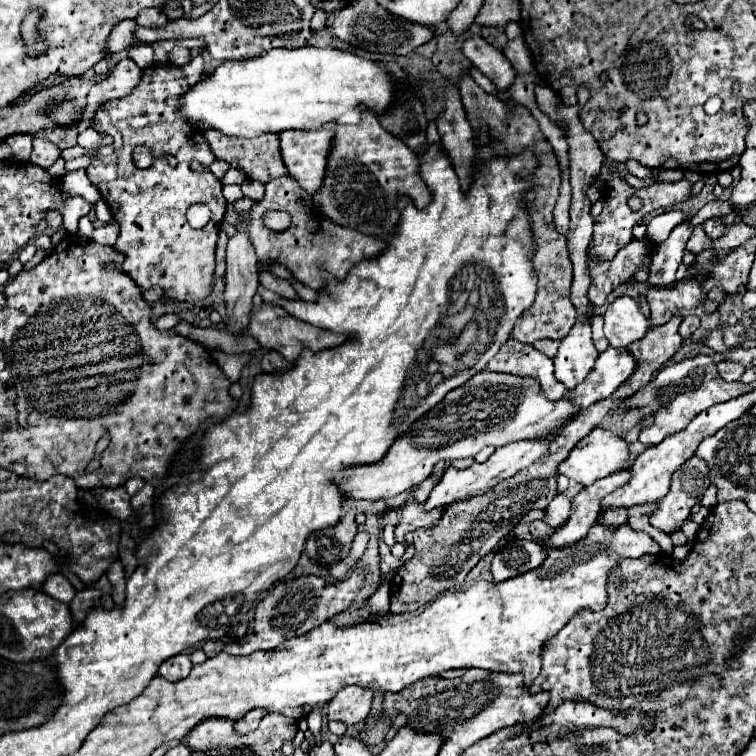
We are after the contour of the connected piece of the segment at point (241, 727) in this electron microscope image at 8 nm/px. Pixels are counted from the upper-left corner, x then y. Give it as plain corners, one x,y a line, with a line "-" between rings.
254,709
254,711
250,711
248,715
244,715
244,717
234,725
234,731
240,733
240,735
252,733
252,731
258,727
258,723
260,723
260,719
262,719
264,715
266,715
264,709

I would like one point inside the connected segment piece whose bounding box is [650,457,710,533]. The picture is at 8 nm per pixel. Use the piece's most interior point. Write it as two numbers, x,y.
690,481

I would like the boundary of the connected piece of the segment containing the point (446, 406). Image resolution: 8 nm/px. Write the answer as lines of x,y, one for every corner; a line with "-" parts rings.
480,371
472,379
468,379
464,385
452,389
436,407
432,407
426,415
418,417
408,431
404,431
400,437
396,437
396,441
392,443
392,447
388,449
384,459
380,459
380,463
348,467
334,477
334,483
338,485
342,495
352,501
358,501
358,499
378,501
378,499
394,497
394,495
408,491
408,489
416,487
418,483
422,483
432,473
432,467
438,461
474,457
484,445
502,447
512,441
540,439
540,437
550,435
550,429
554,433
554,423
564,423
564,415
566,415
564,405
568,405
568,401
564,401
564,399
558,399
558,401
544,399
544,393
540,391
540,383
534,381
532,377

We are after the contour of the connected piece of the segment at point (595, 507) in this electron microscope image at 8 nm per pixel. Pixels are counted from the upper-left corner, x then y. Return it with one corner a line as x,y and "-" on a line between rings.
620,469
604,479
598,479
594,485
584,487
572,499
572,519
568,519
566,525
554,531
554,535
546,541
546,547
568,547
584,539
590,527
598,521
598,515
602,511
602,499
610,491
622,487
628,481
630,481
630,469

